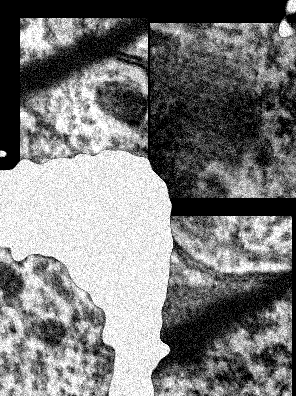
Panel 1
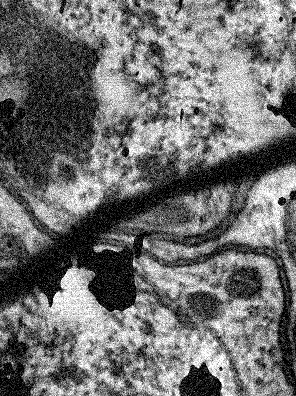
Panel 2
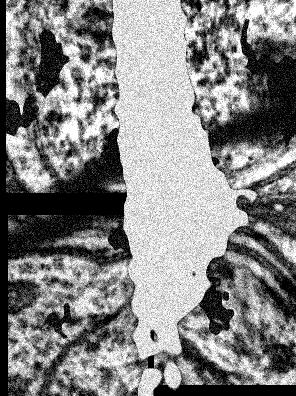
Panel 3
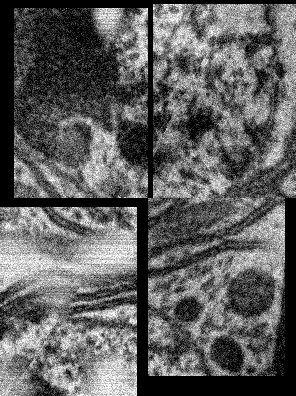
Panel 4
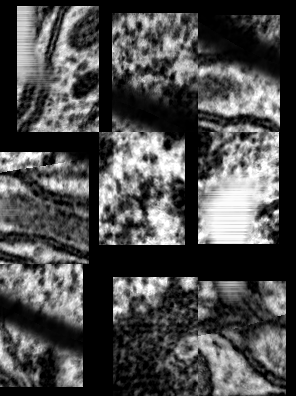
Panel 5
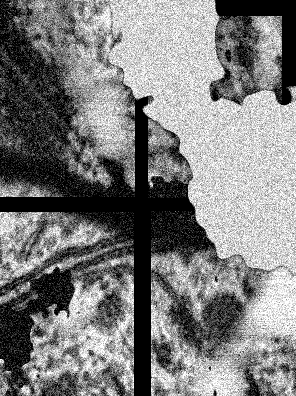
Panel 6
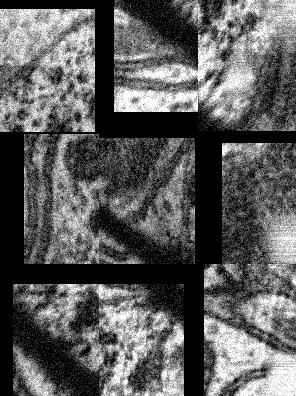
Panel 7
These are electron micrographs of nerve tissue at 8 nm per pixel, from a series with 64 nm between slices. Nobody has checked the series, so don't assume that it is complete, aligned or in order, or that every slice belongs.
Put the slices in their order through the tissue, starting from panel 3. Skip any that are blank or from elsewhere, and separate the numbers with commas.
3, 1, 7, 4, 5, 2, 6

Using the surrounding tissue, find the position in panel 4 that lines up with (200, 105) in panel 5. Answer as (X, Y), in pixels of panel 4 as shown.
(90, 290)

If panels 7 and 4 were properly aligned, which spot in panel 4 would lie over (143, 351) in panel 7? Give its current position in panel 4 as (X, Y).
(54, 376)

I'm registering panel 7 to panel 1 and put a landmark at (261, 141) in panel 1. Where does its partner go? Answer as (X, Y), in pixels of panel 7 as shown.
(252, 107)

